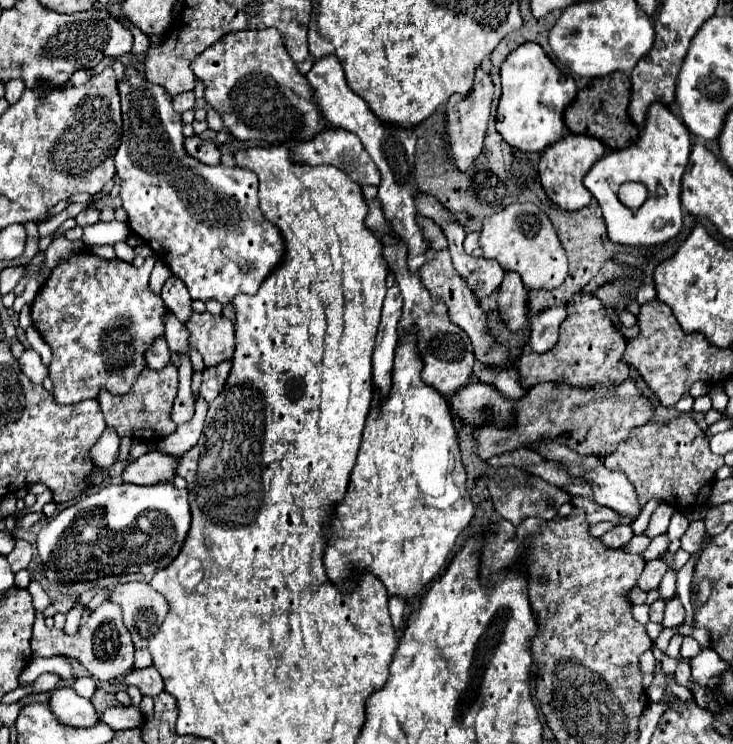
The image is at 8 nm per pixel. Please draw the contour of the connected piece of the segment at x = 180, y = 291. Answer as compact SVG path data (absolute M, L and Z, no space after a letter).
M169 277L163 285L163 291L161 291L161 297L167 305L167 309L181 321L185 323L187 317L191 317L193 313L193 307L191 307L191 295L187 293L187 287L177 279L177 277Z

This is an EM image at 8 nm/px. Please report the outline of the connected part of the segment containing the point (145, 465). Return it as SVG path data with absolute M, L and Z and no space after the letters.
M151 451L127 465L123 473L123 481L135 485L169 483L175 477L175 465L179 465L179 457L161 451Z

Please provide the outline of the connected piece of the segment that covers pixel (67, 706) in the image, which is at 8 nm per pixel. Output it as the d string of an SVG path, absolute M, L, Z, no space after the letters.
M71 687L55 689L49 695L49 705L53 713L65 723L73 727L91 727L97 723L95 707L89 699L79 697Z

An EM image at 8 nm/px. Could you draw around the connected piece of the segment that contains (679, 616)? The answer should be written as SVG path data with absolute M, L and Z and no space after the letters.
M675 597L673 601L667 603L665 607L665 619L663 619L663 625L665 627L679 627L685 619L685 609L681 605L681 601Z

